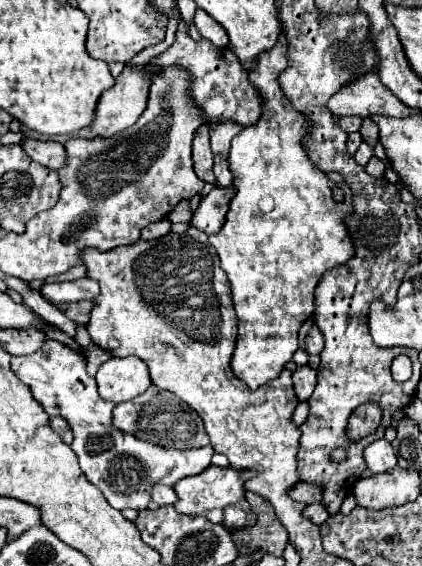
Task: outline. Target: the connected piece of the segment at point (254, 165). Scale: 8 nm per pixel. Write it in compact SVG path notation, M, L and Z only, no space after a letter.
M281 35L279 43L271 51L263 53L257 67L249 71L251 83L255 83L265 101L265 113L257 125L245 127L231 143L229 165L233 173L239 173L233 181L237 193L229 205L223 229L215 237L209 237L221 259L221 269L227 273L231 283L233 305L237 311L239 333L231 357L231 369L233 375L247 383L249 389L257 389L279 377L297 351L297 333L301 325L315 313L315 287L323 273L355 255L355 245L345 225L345 217L353 213L353 193L351 189L349 193L343 191L343 201L337 201L335 183L311 163L307 151L303 149L303 139L311 133L311 123L297 109L291 109L287 103L289 99L281 91L279 73L287 69L285 51L287 39Z

